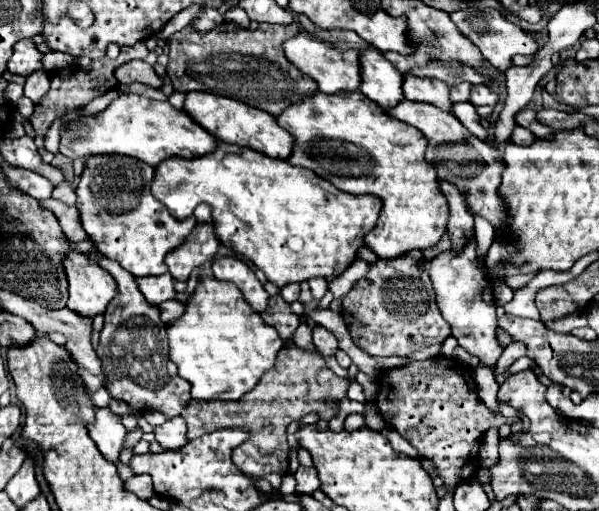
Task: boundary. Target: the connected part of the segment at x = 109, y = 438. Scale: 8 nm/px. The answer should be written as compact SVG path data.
M95 407L95 421L87 423L87 431L99 451L105 455L107 461L117 463L119 453L123 447L123 439L127 435L127 429L121 423L121 417L111 413L107 407Z

